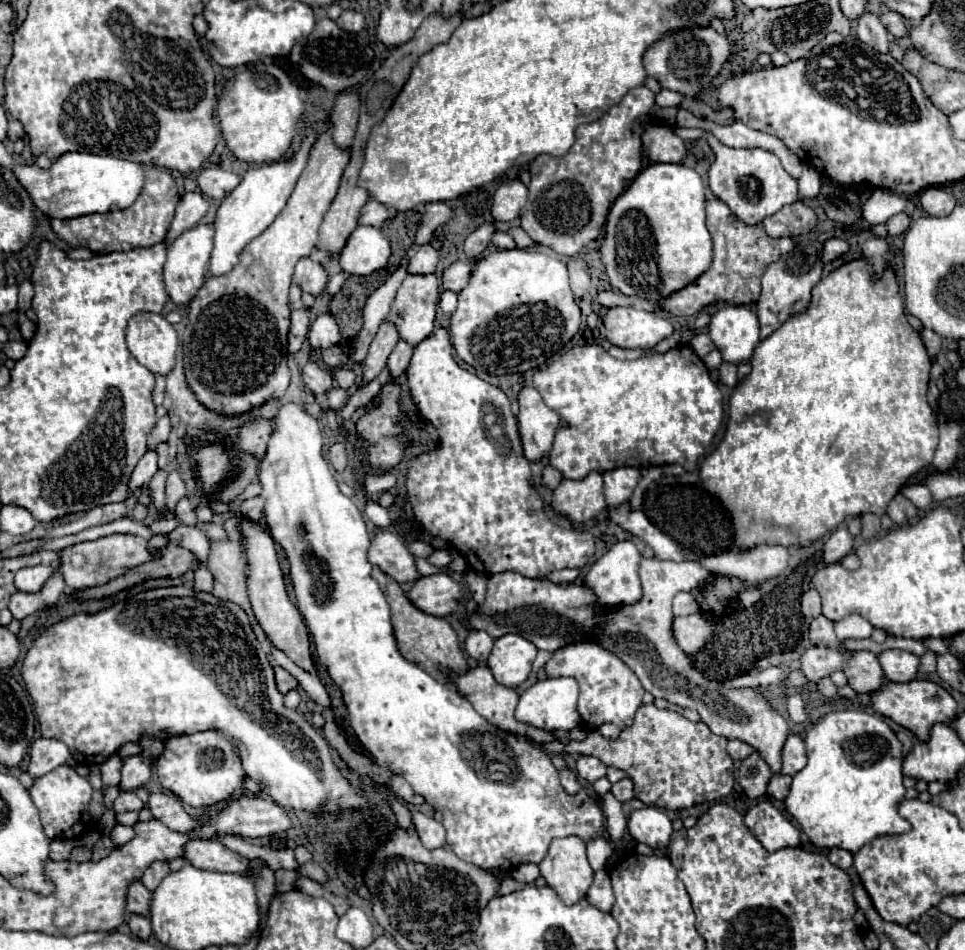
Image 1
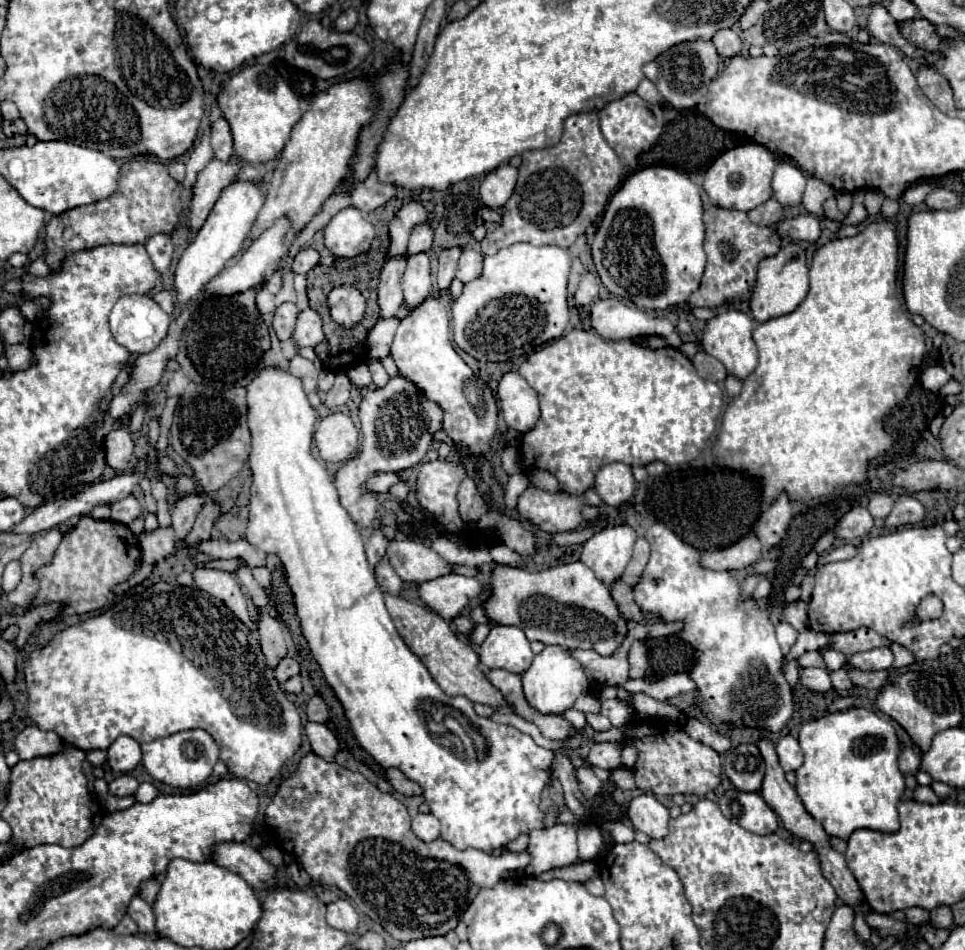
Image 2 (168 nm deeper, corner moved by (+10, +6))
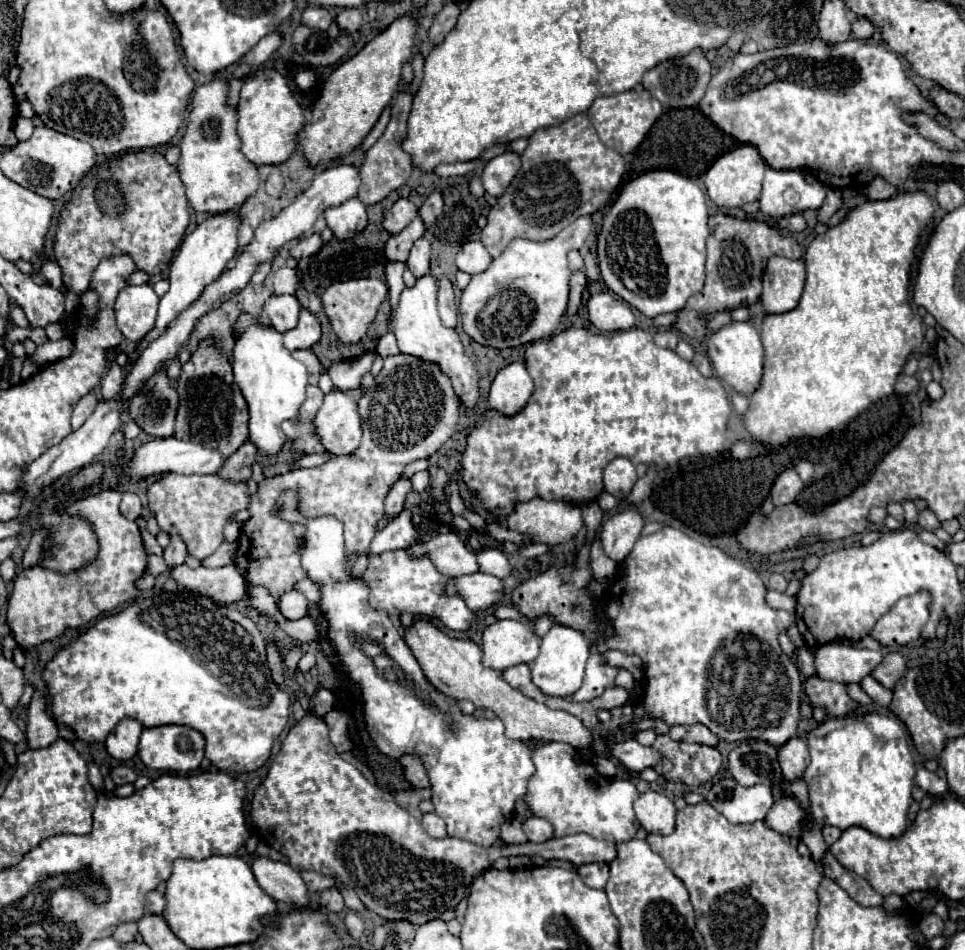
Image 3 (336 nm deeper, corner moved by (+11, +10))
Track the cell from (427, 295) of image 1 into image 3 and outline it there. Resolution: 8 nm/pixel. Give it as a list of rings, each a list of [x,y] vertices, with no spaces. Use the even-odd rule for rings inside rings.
[[[419,238],[413,244],[411,254],[407,258],[407,268],[413,272],[415,278],[419,278],[419,276],[429,272],[429,256],[431,256],[431,246],[429,246],[427,238]]]

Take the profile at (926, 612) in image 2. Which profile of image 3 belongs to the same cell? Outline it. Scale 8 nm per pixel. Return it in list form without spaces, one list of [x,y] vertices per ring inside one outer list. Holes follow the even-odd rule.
[[[927,591],[917,592],[899,600],[873,628],[875,636],[883,646],[899,648],[921,636],[921,630],[929,619],[931,596]]]

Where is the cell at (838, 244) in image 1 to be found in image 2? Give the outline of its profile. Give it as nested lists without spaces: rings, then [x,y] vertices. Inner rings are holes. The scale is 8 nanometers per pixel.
[[[796,216],[778,224],[780,236],[788,236],[792,240],[806,240],[810,244],[818,242],[820,238],[820,224],[814,216]]]

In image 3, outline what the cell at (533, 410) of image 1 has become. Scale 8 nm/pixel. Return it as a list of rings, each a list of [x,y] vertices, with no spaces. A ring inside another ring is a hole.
[[[523,362],[505,366],[493,380],[487,402],[491,408],[503,414],[515,414],[523,410],[533,392],[533,380]]]

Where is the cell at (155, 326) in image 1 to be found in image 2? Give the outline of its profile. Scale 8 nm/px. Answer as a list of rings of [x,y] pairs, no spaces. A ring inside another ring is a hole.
[[[132,294],[132,296],[122,296],[110,314],[110,330],[114,340],[124,346],[130,354],[148,354],[152,350],[156,350],[156,346],[166,338],[168,328],[170,328],[172,316],[168,316],[150,296],[140,296],[140,294]]]

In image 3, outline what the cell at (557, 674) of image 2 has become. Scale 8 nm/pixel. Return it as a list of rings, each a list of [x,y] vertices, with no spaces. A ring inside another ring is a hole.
[[[553,624],[551,630],[541,638],[541,652],[537,660],[531,664],[533,670],[533,682],[537,688],[541,688],[547,696],[571,696],[581,688],[585,662],[589,656],[589,638],[569,626]]]

